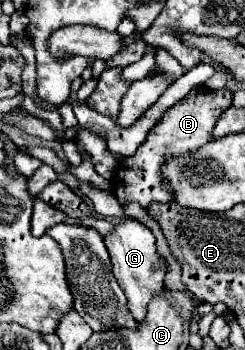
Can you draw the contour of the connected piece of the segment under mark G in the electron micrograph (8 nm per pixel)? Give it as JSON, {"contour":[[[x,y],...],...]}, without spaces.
{"contour":[[[127,218],[121,224],[117,224],[115,232],[105,236],[105,244],[107,244],[109,256],[111,256],[113,274],[115,274],[117,282],[121,284],[121,288],[129,300],[127,308],[133,314],[133,318],[137,322],[141,322],[145,318],[145,310],[147,310],[147,304],[151,302],[151,298],[163,294],[163,290],[165,290],[165,286],[163,286],[165,272],[163,272],[159,258],[157,258],[155,236],[141,222]]]}

